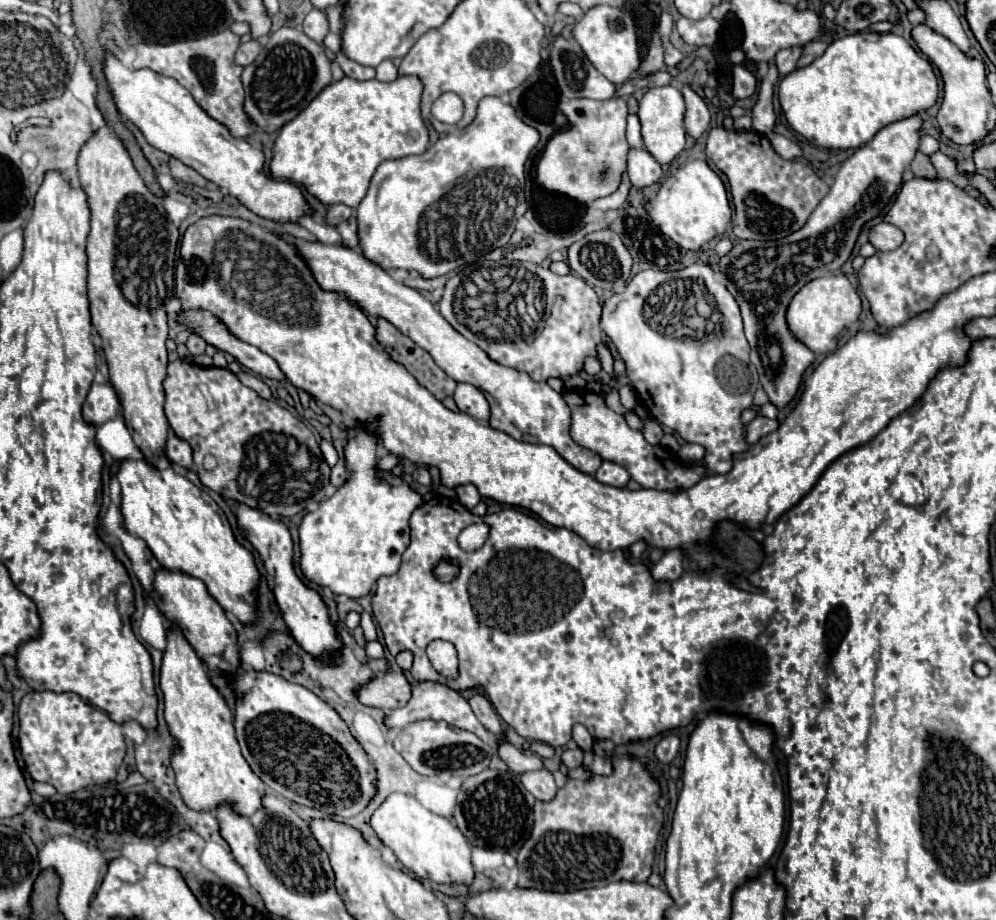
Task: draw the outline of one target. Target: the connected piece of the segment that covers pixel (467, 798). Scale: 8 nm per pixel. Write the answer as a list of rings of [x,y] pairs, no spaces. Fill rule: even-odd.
[[[483,770],[461,784],[453,824],[461,830],[461,834],[465,834],[471,846],[517,852],[533,830],[533,802],[535,798],[509,770]]]

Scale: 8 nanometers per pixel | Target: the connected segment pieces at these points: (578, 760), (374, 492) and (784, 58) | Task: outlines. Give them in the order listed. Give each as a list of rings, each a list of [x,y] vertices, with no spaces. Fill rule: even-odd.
[[[579,748],[563,750],[563,754],[561,754],[561,762],[563,762],[569,770],[579,768],[579,766],[583,766],[583,752],[581,752]]]
[[[351,428],[351,430],[349,430],[349,442],[347,442],[347,448],[345,448],[347,468],[349,468],[349,472],[351,472],[351,474],[349,474],[349,480],[343,484],[343,488],[339,488],[339,490],[335,492],[335,496],[331,496],[329,500],[321,502],[317,512],[307,514],[307,516],[303,518],[303,522],[301,522],[301,526],[299,526],[299,550],[301,550],[299,568],[301,568],[303,576],[305,576],[309,582],[315,582],[315,584],[319,584],[319,586],[329,588],[329,590],[331,590],[333,594],[337,594],[337,596],[339,596],[339,594],[345,594],[345,596],[349,596],[349,598],[363,598],[363,596],[367,596],[367,594],[371,592],[371,586],[377,582],[379,576],[395,574],[395,572],[399,570],[399,566],[401,566],[401,554],[403,554],[405,548],[409,546],[409,518],[411,518],[411,512],[413,512],[417,506],[423,504],[421,496],[419,496],[417,492],[413,492],[413,490],[403,482],[403,478],[391,476],[389,472],[379,472],[379,470],[375,468],[375,464],[377,464],[377,454],[375,454],[377,444],[379,444],[379,438],[377,438],[375,434],[371,434],[369,430],[365,430],[365,428]]]
[[[787,48],[787,50],[779,50],[777,56],[775,56],[775,66],[779,70],[781,76],[787,76],[789,72],[795,70],[797,66],[797,60],[801,56],[801,48]]]

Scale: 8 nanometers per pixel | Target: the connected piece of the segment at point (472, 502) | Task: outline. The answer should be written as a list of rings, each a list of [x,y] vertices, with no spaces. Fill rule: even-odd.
[[[465,484],[465,486],[457,486],[455,488],[457,490],[457,494],[459,494],[459,502],[465,506],[465,508],[475,508],[477,504],[479,504],[479,500],[481,500],[481,496],[479,496],[479,492],[477,492],[477,488],[473,486],[473,484]]]

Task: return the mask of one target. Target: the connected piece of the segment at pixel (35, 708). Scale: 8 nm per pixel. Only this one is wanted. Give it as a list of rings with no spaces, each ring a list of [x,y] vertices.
[[[29,692],[19,702],[19,750],[25,760],[25,768],[37,782],[47,782],[61,794],[71,794],[87,786],[107,784],[117,776],[117,770],[125,756],[125,740],[121,724],[113,722],[103,710],[83,702],[77,694],[57,692]]]

